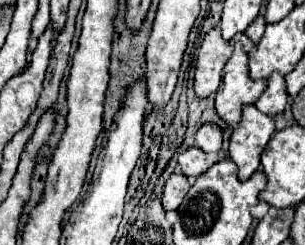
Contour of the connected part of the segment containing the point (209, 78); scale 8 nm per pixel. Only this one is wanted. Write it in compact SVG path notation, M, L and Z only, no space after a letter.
M219 27L211 29L203 37L203 43L201 43L199 55L197 55L197 63L195 63L195 85L193 85L193 89L195 89L197 97L209 97L217 91L217 87L221 83L223 65L233 55L235 45L241 45L241 49L245 53L255 49L255 43L251 43L251 39L247 39L243 33L235 35L231 41L223 41Z

